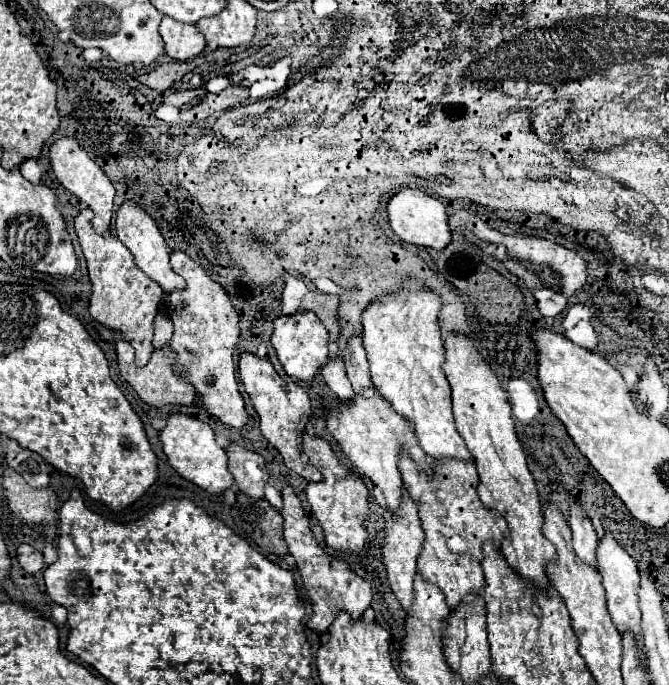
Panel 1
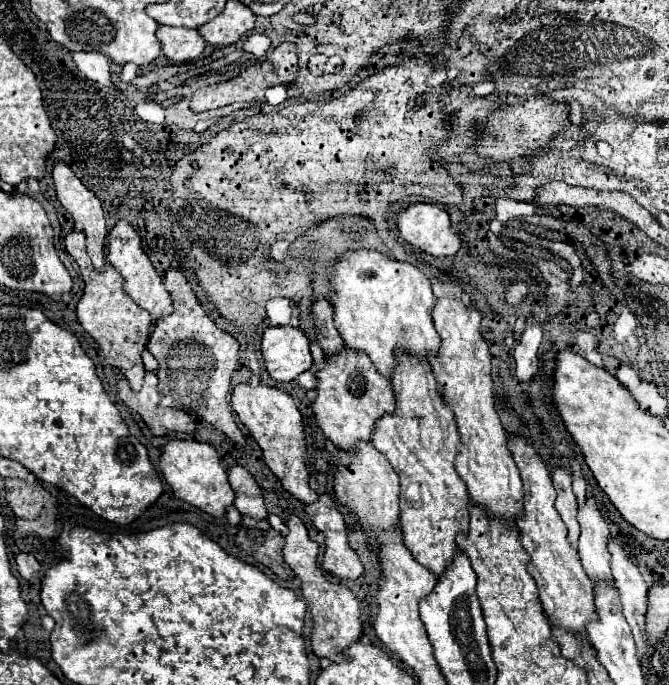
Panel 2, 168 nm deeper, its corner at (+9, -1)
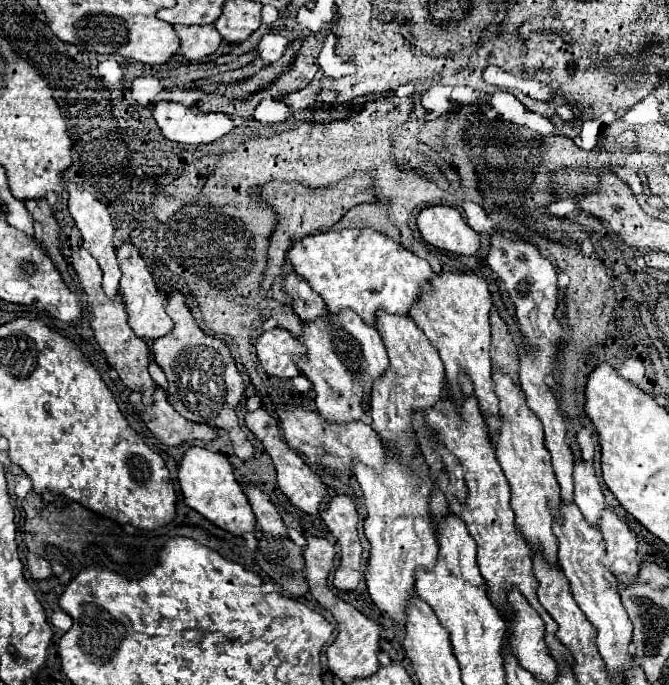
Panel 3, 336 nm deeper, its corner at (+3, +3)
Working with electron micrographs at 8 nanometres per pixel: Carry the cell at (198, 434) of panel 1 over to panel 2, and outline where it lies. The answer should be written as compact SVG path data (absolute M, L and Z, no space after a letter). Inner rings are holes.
M168 438L160 456L160 470L180 500L212 516L222 516L226 512L226 506L234 502L234 492L228 484L228 474L220 466L218 452L208 442L198 442L188 438Z

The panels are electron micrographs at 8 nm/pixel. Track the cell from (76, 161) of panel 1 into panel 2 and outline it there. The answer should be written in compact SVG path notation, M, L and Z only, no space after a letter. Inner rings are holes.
M56 160L56 162L54 162L52 178L54 178L54 186L56 186L56 194L58 194L60 204L70 212L70 216L72 216L72 218L78 222L78 226L84 230L86 242L88 242L88 256L92 258L94 268L100 270L100 268L102 268L102 256L104 256L106 222L104 222L104 210L102 210L102 204L100 204L98 196L82 184L82 180L74 174L74 170L70 168L70 164L64 162L64 160Z

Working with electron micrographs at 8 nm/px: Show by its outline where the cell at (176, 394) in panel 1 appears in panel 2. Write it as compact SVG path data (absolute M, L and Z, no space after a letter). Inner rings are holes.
M146 372L144 386L140 392L134 392L122 374L118 374L116 378L118 378L118 392L122 402L142 416L142 420L150 426L154 436L194 430L194 422L186 412L176 408L164 408L160 404L160 394L156 388L158 386L156 372Z

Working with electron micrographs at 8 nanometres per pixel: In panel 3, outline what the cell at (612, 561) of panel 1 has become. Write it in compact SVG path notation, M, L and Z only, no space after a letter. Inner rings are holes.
M576 460L572 478L574 478L574 502L578 504L588 524L598 526L600 512L606 508L606 502L604 502L604 494L600 490L598 478L592 468L592 460L590 462Z

